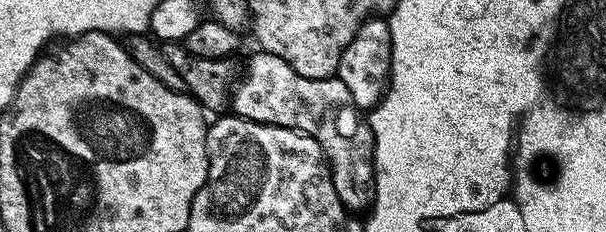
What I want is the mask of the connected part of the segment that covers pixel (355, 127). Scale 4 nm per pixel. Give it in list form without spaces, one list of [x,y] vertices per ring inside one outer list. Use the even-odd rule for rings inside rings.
[[[258,50],[257,55],[253,55],[249,59],[249,64],[245,67],[245,76],[237,83],[237,88],[232,88],[231,91],[231,111],[232,114],[237,115],[241,119],[250,119],[256,123],[266,123],[272,127],[286,127],[292,131],[300,131],[302,135],[310,135],[313,140],[319,145],[319,149],[325,155],[325,161],[329,164],[329,172],[333,178],[333,184],[335,185],[335,193],[339,193],[339,201],[350,212],[361,211],[364,212],[371,203],[371,192],[373,190],[373,134],[369,128],[368,122],[363,118],[362,112],[358,108],[354,107],[349,94],[347,93],[347,85],[343,85],[343,81],[336,77],[332,79],[308,79],[303,77],[299,73],[295,73],[295,69],[291,69],[291,65],[287,65],[285,61],[279,57],[275,57],[271,53],[267,53],[263,50]]]

